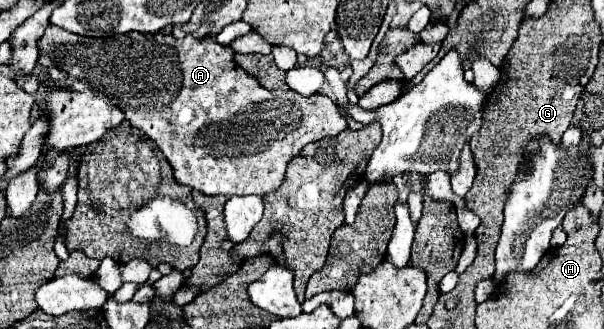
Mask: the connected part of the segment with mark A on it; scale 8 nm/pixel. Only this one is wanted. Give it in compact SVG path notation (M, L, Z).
M49 26L39 40L39 50L51 54L59 68L69 76L105 92L113 104L125 112L131 126L143 130L159 146L173 166L175 180L209 196L265 196L283 182L289 160L297 156L303 146L347 130L347 120L339 114L339 108L331 98L321 94L305 98L293 90L263 88L255 76L237 66L233 60L235 52L229 46L217 44L211 36L205 40L193 36L175 40L171 34L163 32L129 32L111 38L87 38Z

